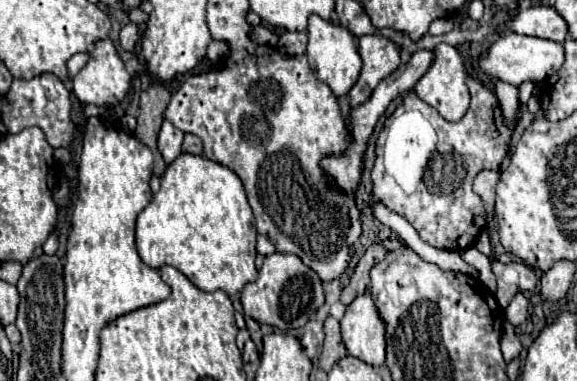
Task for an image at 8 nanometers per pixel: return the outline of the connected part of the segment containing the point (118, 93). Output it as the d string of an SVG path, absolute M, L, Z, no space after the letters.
M99 39L89 55L87 65L79 71L79 75L73 79L73 93L81 103L95 103L95 105L117 105L125 99L129 91L129 73L123 67L123 61L113 45L111 39Z

